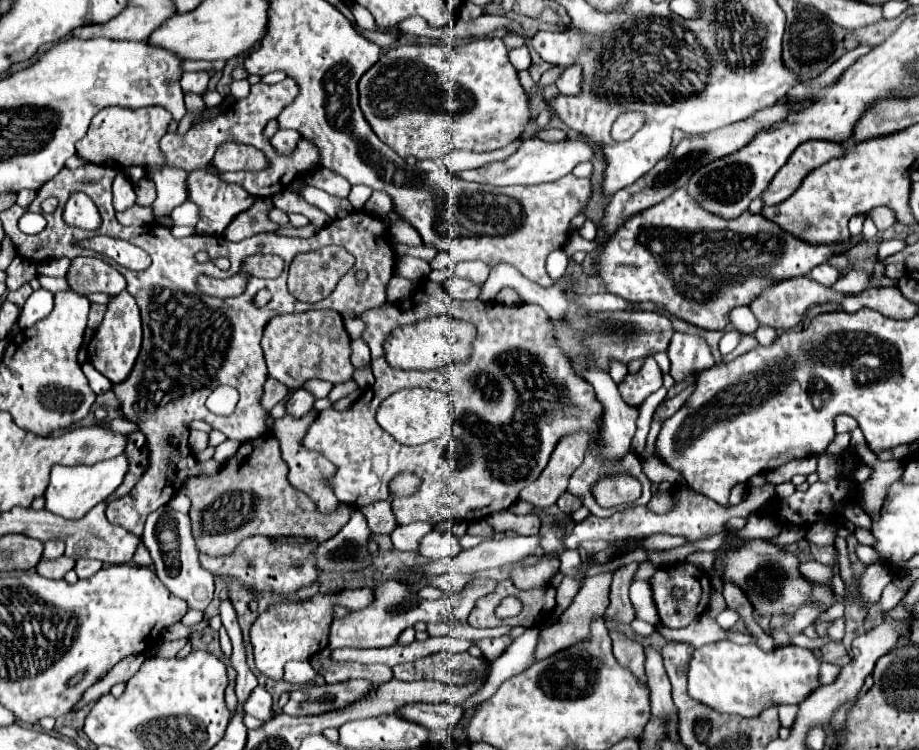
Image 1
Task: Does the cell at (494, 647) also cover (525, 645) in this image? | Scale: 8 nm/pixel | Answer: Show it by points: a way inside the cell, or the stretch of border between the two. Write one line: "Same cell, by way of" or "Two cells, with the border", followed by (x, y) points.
Two cells, with the border (492, 662), (505, 653), (511, 646), (511, 643), (513, 643), (514, 638)

